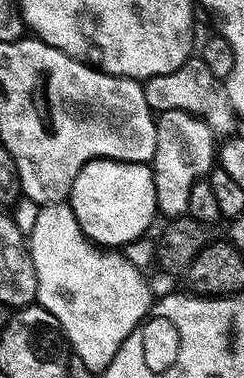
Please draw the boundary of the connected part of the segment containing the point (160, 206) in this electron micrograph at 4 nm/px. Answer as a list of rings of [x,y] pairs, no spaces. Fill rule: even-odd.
[[[180,110],[158,111],[155,119],[157,148],[149,163],[157,192],[157,210],[168,219],[187,214],[193,184],[206,179],[217,162],[217,135],[197,116]]]

